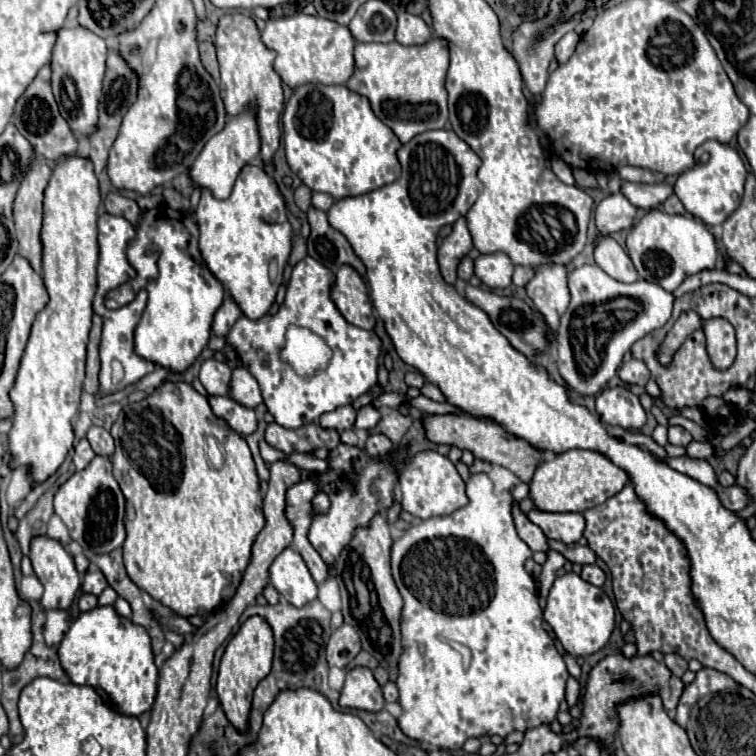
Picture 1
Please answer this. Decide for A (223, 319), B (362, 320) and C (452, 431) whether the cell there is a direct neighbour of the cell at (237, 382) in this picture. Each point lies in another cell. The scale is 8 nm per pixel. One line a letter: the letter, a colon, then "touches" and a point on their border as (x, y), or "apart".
A: apart
B: apart
C: apart

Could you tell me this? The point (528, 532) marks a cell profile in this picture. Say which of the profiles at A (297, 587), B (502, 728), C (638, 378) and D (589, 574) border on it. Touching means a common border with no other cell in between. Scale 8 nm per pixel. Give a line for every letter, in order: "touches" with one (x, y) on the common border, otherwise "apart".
A: apart
B: touches (516, 530)
C: apart
D: apart

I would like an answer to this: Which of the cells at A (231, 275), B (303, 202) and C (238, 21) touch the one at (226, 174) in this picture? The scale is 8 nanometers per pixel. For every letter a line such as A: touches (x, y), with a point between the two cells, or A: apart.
A: touches (232, 187)
B: apart
C: touches (256, 128)

